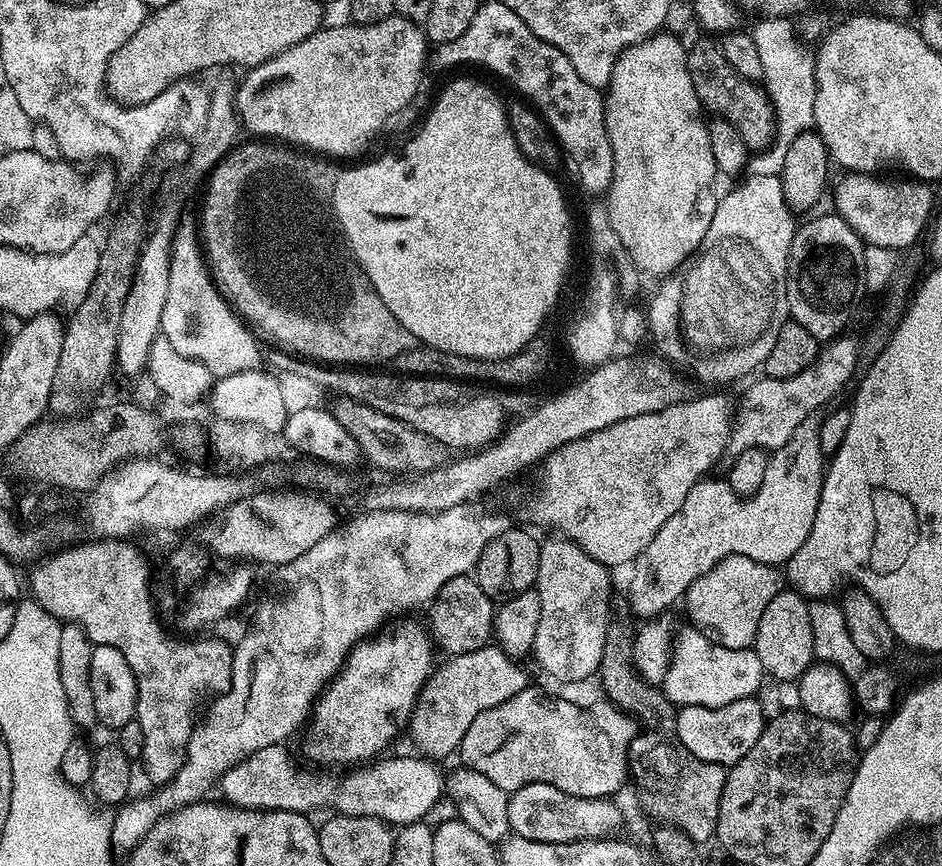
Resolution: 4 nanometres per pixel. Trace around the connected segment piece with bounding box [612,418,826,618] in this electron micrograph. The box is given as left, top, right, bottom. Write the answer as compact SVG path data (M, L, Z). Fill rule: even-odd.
M809 418L801 422L798 430L790 434L786 446L775 449L768 457L766 478L750 498L737 496L727 479L701 479L686 494L686 498L670 514L660 528L648 539L648 544L630 566L613 569L612 582L625 596L629 606L640 616L652 618L687 593L693 583L708 568L727 556L745 556L763 564L781 565L791 558L802 545L809 543L816 522L816 507L820 501L820 486L826 471L826 454L820 445L820 420Z

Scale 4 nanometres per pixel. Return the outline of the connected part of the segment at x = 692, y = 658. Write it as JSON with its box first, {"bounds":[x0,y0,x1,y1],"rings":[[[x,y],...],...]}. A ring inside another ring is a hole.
{"bounds":[662,626,765,708],"rings":[[[688,626],[680,637],[675,637],[662,691],[673,706],[689,704],[717,708],[747,696],[755,697],[765,679],[763,664],[752,648],[727,648],[715,644],[703,632]]]}

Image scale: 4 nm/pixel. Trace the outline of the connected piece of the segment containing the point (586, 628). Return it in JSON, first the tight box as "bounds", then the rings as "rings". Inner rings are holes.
{"bounds":[532,538,610,680],"rings":[[[567,538],[544,540],[534,591],[542,602],[542,618],[538,618],[538,634],[532,643],[536,660],[556,680],[584,680],[597,675],[604,661],[608,616],[610,572],[574,541]]]}

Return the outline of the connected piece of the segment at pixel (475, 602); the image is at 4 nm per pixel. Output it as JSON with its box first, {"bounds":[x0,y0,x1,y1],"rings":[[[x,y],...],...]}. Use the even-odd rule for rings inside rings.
{"bounds":[426,575,494,657],"rings":[[[471,575],[450,578],[450,582],[440,587],[436,597],[427,605],[427,612],[426,628],[432,643],[449,657],[478,651],[489,643],[492,636],[494,600],[480,589],[478,582]]]}

